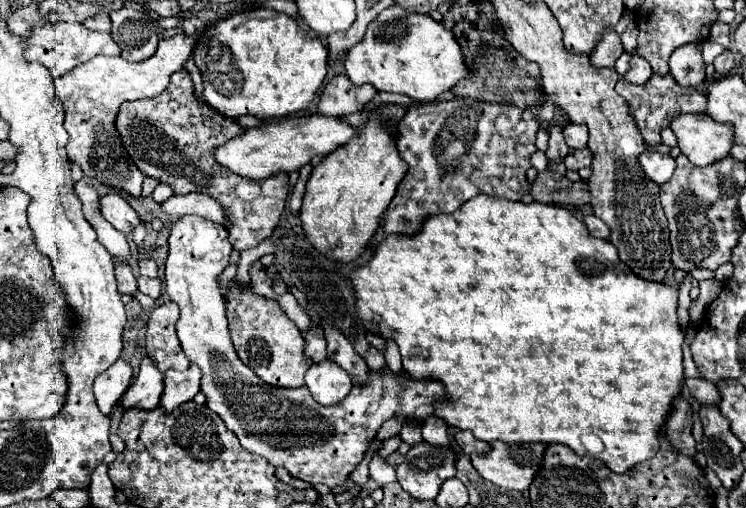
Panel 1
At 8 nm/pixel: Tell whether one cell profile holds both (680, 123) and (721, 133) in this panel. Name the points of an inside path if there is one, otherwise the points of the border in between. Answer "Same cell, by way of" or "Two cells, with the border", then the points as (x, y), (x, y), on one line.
Same cell, by way of (702, 126)

